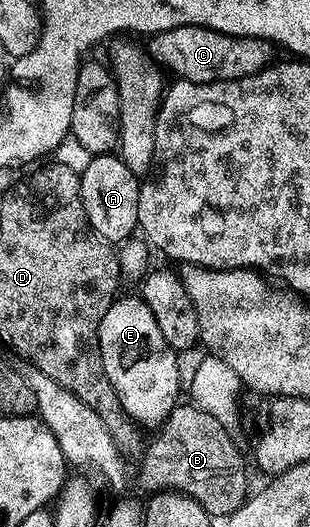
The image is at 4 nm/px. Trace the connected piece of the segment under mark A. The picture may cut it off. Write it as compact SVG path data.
M101 153L92 156L89 167L79 174L81 203L85 207L88 223L112 243L122 243L136 232L139 224L137 199L140 178L129 169L119 155Z

